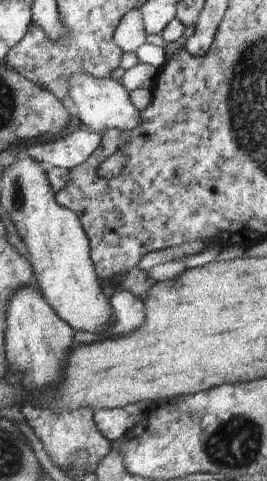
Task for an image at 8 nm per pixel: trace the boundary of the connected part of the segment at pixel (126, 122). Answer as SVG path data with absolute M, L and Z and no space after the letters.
M77 73L69 77L69 97L72 101L73 113L95 133L105 133L109 129L129 130L139 127L141 112L131 103L128 89L118 81L95 79L88 73Z

